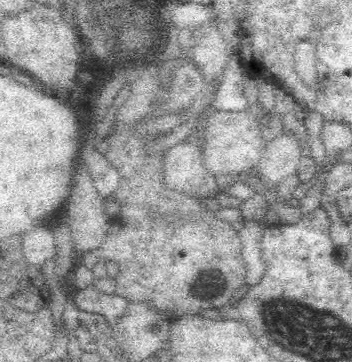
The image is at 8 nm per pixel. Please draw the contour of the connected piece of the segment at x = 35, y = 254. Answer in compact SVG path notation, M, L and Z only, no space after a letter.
M39 225L23 235L21 251L24 259L31 264L41 265L55 255L55 235L53 231Z

